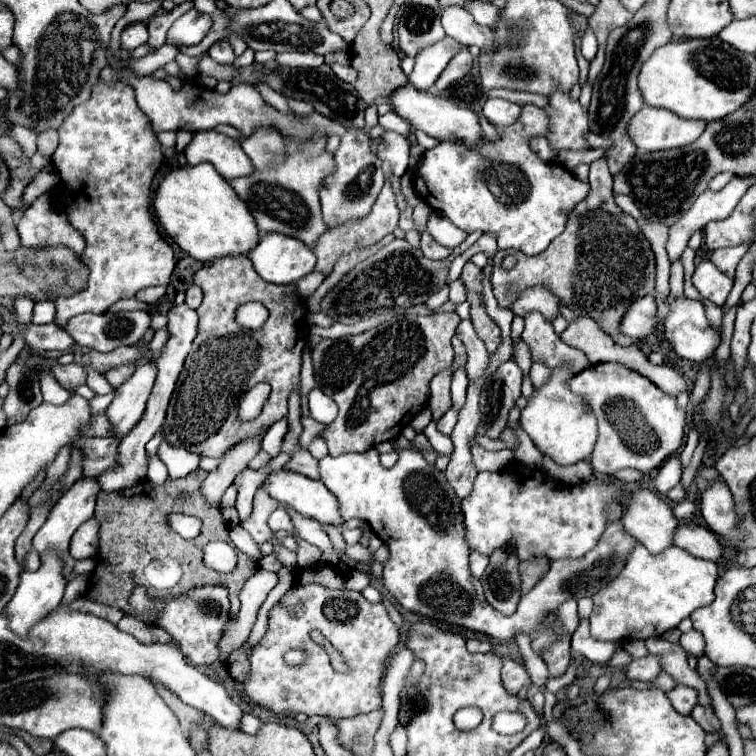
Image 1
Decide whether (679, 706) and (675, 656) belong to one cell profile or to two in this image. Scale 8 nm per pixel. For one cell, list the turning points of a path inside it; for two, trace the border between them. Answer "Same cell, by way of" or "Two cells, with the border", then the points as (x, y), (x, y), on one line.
Two cells, with the border (677, 684), (683, 684), (689, 686), (690, 688), (695, 688), (699, 694), (699, 705)

